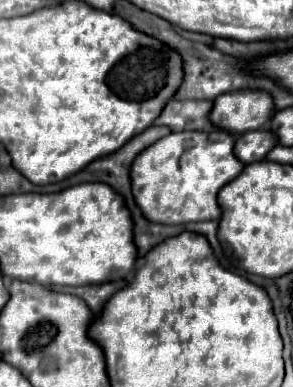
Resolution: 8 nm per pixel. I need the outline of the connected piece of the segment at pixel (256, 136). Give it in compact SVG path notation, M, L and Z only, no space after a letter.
M253 130L253 132L245 132L237 138L237 146L235 146L235 154L241 162L245 164L253 164L259 162L267 156L267 152L277 144L277 138L271 130Z

